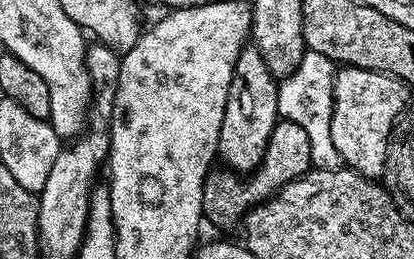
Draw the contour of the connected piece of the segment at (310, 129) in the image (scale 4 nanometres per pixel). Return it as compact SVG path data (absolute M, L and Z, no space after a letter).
M308 49L295 72L282 79L278 85L278 115L291 123L299 124L311 142L313 166L318 169L336 169L340 158L331 141L331 112L333 111L333 77L336 63L322 53Z

